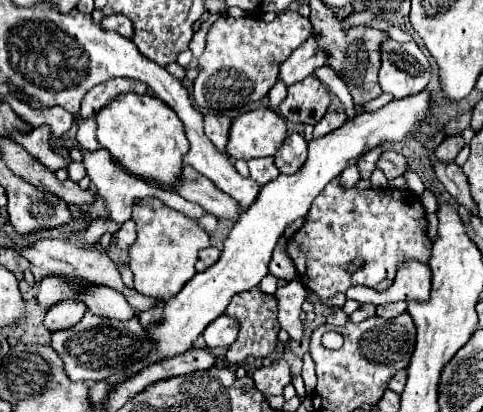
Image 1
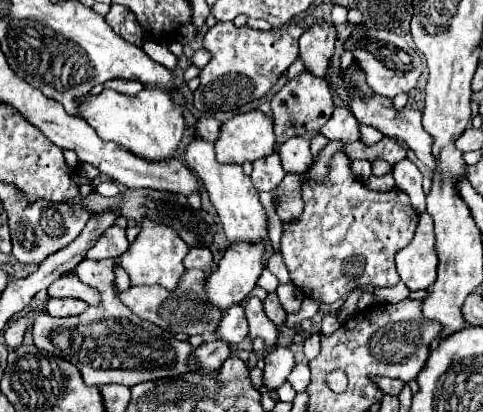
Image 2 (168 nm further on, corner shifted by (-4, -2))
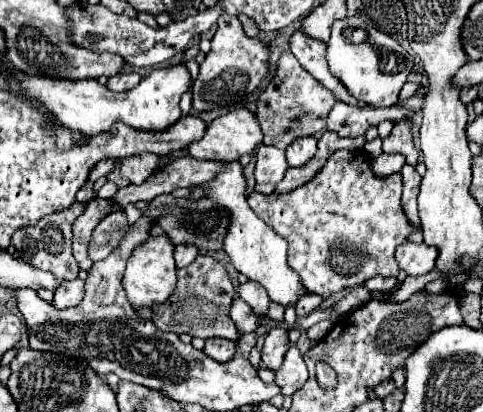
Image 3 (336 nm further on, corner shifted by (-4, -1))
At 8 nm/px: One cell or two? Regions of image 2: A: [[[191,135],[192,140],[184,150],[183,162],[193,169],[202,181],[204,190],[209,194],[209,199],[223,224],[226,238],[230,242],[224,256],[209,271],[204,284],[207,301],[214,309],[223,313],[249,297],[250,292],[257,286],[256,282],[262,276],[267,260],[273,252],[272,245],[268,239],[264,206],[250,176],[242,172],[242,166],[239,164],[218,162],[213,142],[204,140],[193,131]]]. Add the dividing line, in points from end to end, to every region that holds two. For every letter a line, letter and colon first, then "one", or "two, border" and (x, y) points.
A: two, border (230, 243), (239, 240), (259, 241), (264, 246), (262, 262), (265, 265)

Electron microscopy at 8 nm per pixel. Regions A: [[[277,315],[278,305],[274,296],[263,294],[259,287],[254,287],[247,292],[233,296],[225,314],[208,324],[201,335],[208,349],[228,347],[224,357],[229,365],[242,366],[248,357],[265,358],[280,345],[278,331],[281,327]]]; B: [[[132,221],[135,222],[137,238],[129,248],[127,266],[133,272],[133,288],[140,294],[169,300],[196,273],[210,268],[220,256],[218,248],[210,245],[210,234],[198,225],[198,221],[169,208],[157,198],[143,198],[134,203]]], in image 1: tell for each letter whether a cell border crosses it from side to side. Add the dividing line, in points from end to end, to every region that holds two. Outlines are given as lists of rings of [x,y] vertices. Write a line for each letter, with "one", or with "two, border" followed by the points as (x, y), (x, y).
A: two, border (225, 314), (231, 315), (239, 324), (237, 336), (228, 347)
B: two, border (210, 245), (204, 247), (197, 254), (194, 265), (196, 272)

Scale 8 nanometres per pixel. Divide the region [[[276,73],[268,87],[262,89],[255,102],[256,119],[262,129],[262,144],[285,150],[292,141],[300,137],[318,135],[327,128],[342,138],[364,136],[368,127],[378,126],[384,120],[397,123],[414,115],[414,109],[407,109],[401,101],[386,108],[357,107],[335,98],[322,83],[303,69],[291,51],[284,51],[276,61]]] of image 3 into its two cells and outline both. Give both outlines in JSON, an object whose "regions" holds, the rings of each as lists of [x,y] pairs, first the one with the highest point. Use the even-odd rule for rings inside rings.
{"regions":[[[[284,51],[276,61],[276,73],[255,102],[256,119],[262,129],[262,144],[285,150],[300,137],[318,135],[327,128],[327,118],[337,99],[322,83],[303,69],[291,51]]],[[[337,100],[327,118],[327,130],[342,138],[364,136],[368,127],[378,126],[384,120],[397,123],[414,115],[401,101],[386,108],[357,107]]]]}

